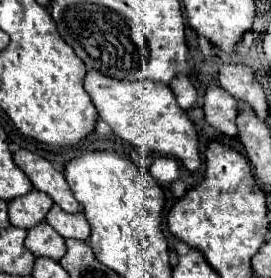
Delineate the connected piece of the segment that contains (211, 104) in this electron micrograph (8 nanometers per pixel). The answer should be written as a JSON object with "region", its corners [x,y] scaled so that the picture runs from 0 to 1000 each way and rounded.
{"region":[[[771,313],[756,335],[756,371],[749,371],[756,428],[779,457],[815,471],[823,486],[875,500],[875,356],[860,356],[845,335],[830,335],[815,313]]]}

